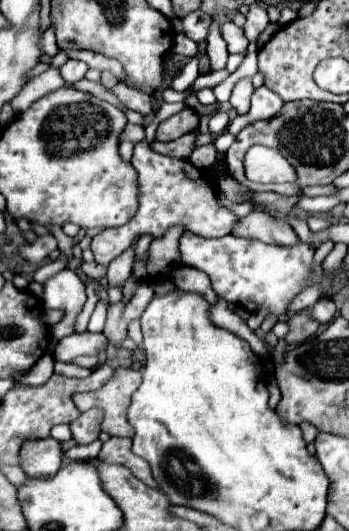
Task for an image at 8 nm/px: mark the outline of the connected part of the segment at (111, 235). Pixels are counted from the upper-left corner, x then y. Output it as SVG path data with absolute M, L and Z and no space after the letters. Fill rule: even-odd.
M143 140L135 144L133 168L137 170L137 202L139 208L135 216L117 228L107 228L105 232L97 234L91 242L91 250L95 256L95 262L109 264L113 258L117 258L121 252L125 252L131 242L143 234L163 236L167 228L181 224L185 230L207 236L207 238L221 238L231 232L231 226L237 222L237 216L229 210L221 208L217 202L217 194L213 194L213 178L205 172L193 168L187 160L171 158L157 154L149 148L149 144Z

